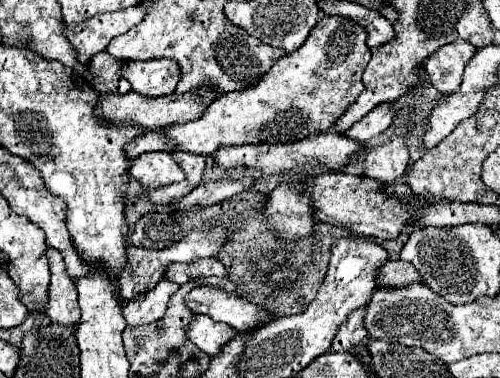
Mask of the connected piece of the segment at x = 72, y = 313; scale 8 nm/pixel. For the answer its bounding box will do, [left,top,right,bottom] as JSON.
[46,248,80,328]

